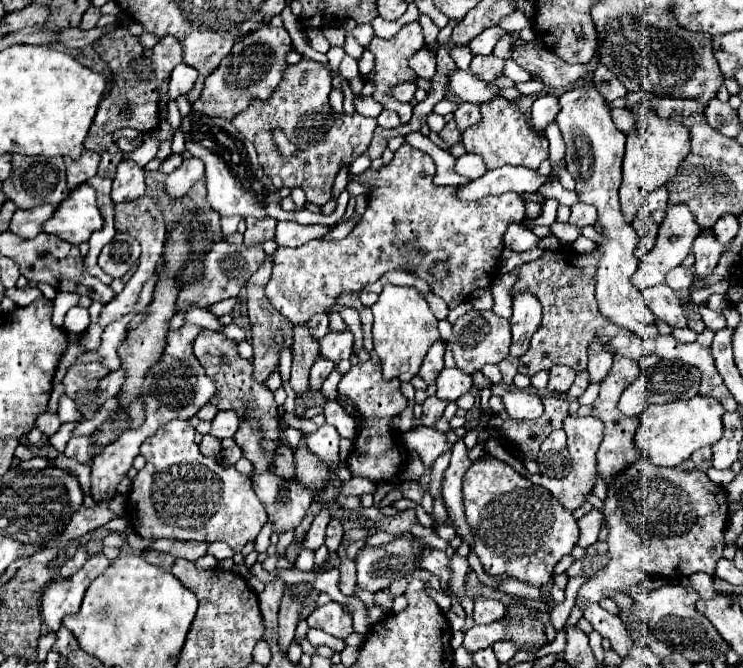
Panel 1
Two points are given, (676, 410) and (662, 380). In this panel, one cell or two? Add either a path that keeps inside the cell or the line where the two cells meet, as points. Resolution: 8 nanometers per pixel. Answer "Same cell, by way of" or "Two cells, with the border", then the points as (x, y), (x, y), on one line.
Two cells, with the border (639, 418), (649, 405), (664, 405), (671, 401), (692, 399), (699, 395)

